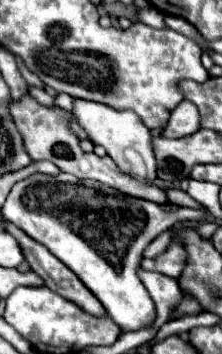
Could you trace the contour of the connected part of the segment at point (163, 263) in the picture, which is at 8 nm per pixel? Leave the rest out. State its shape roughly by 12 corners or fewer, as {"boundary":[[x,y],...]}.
{"boundary":[[178,239],[156,259],[144,259],[144,269],[178,279],[188,255]]}

